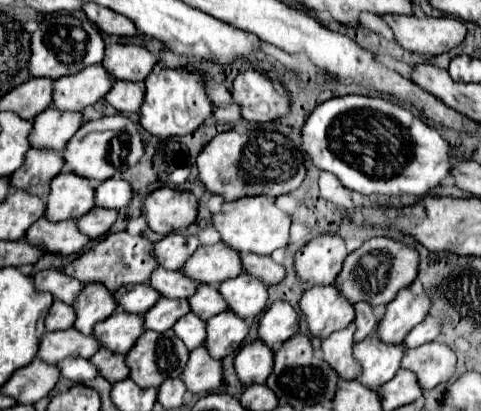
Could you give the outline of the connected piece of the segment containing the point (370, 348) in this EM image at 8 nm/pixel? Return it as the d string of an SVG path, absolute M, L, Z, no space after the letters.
M369 335L365 341L353 347L357 361L363 365L361 383L377 389L383 383L391 381L395 373L401 369L401 357L405 355L405 345L387 345L377 335Z

